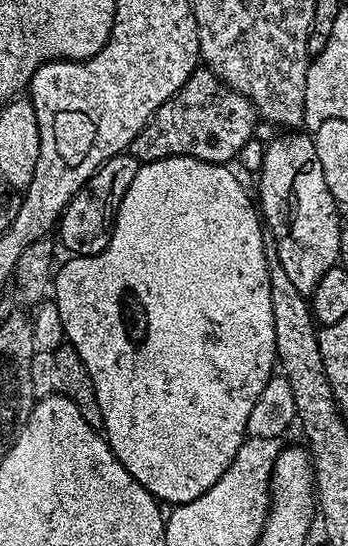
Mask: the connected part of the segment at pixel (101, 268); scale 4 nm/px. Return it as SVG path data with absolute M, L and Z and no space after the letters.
M188 155L141 163L138 173L134 173L134 181L130 181L130 189L126 189L126 197L122 197L116 223L112 226L110 245L106 245L101 255L68 257L61 267L59 264L54 275L54 302L58 305L58 317L62 317L64 338L76 350L78 357L82 357L90 373L90 381L94 381L94 393L98 397L104 422L102 431L110 449L126 473L130 473L138 485L142 485L164 505L185 503L194 501L194 497L202 497L202 493L206 493L206 489L210 489L210 485L214 485L214 481L226 473L245 441L250 409L254 409L258 393L262 393L278 363L270 279L267 277L266 256L263 253L263 235L266 231L253 196L252 199L248 196L247 189L236 180L232 169L228 165L191 159Z

